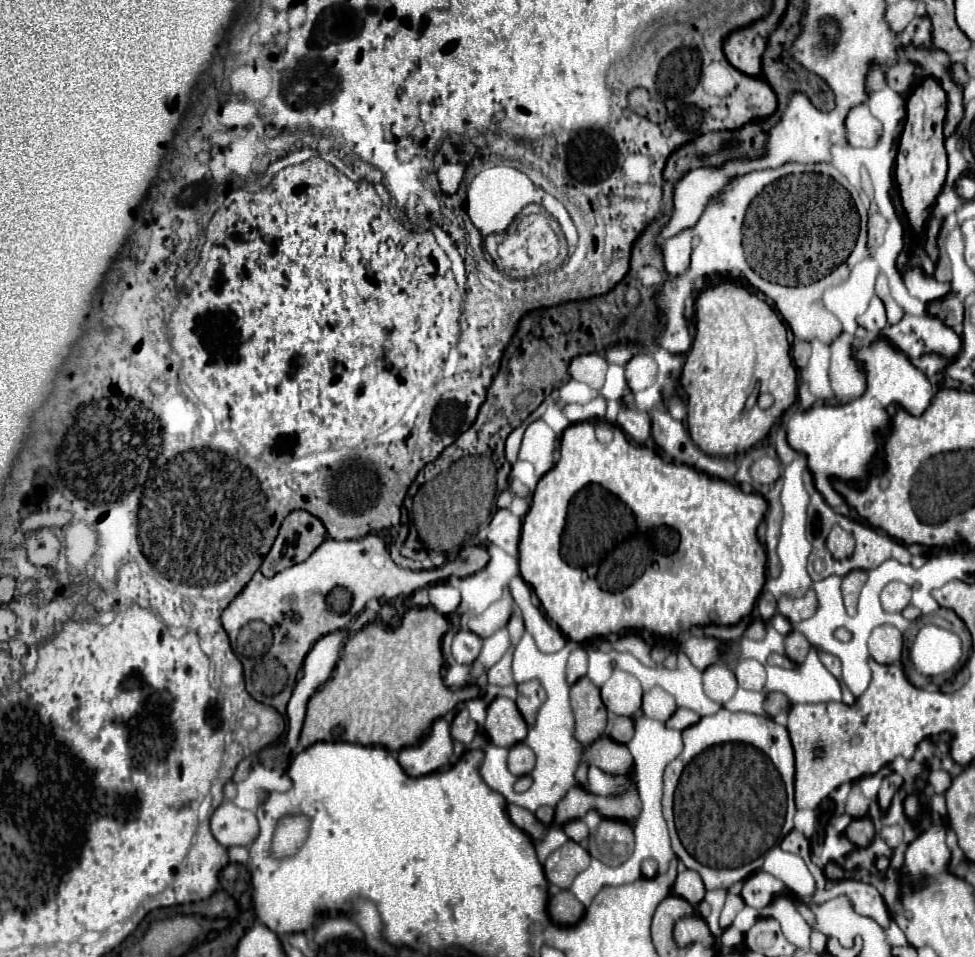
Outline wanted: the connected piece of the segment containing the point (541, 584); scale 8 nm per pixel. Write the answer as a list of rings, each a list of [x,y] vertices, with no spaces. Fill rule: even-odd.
[[[591,422],[571,424],[563,432],[563,436],[561,436],[561,460],[539,480],[537,490],[533,494],[531,508],[523,518],[523,530],[521,530],[521,542],[519,542],[519,568],[521,568],[523,580],[533,586],[545,614],[559,626],[561,632],[565,632],[565,636],[569,640],[579,642],[579,644],[589,642],[589,640],[597,640],[597,638],[603,638],[605,634],[613,634],[613,632],[621,632],[621,630],[649,632],[655,640],[675,640],[681,632],[689,630],[691,626],[707,626],[707,624],[735,626],[737,622],[741,622],[745,616],[749,616],[753,612],[753,606],[755,606],[766,582],[767,556],[763,544],[757,538],[757,528],[763,522],[763,516],[767,512],[767,500],[761,494],[745,494],[739,486],[729,484],[725,480],[711,478],[705,472],[697,472],[695,468],[689,468],[685,464],[677,466],[673,462],[665,462],[653,450],[641,448],[641,446],[627,440],[625,434],[617,426],[609,426],[609,428],[613,432],[611,442],[601,442],[597,438],[595,424],[591,424]],[[597,490],[603,492],[599,496],[599,518],[603,522],[599,528],[595,526],[595,522],[597,522],[597,510],[595,510]],[[617,500],[629,510],[617,510]],[[565,526],[575,528],[577,540],[581,538],[581,548],[565,548],[563,550],[561,542],[563,542]]]

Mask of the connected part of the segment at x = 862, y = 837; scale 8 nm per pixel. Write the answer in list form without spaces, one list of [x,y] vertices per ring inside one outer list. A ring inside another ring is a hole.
[[[859,818],[859,820],[853,820],[847,828],[847,838],[857,846],[857,848],[867,848],[873,838],[875,838],[875,826],[871,822],[871,818]]]

